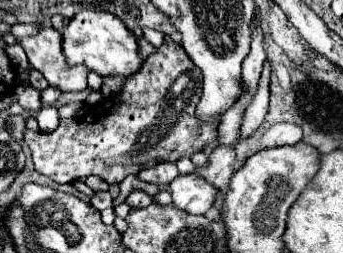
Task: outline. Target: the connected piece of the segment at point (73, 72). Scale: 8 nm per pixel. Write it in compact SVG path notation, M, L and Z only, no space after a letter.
M41 27L35 37L19 39L23 45L29 63L43 73L51 87L57 87L63 93L85 91L87 89L87 67L71 67L65 61L61 49L61 33L53 27Z

